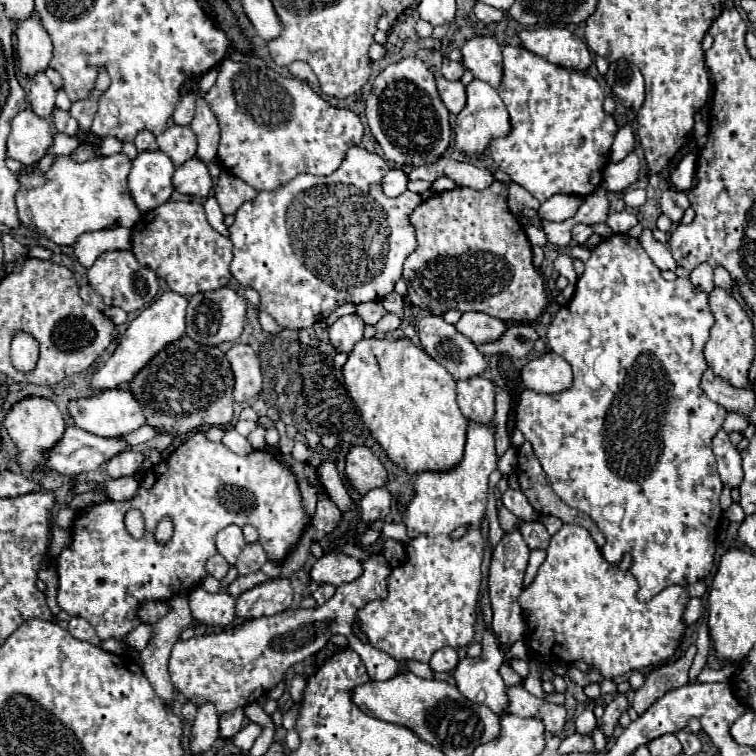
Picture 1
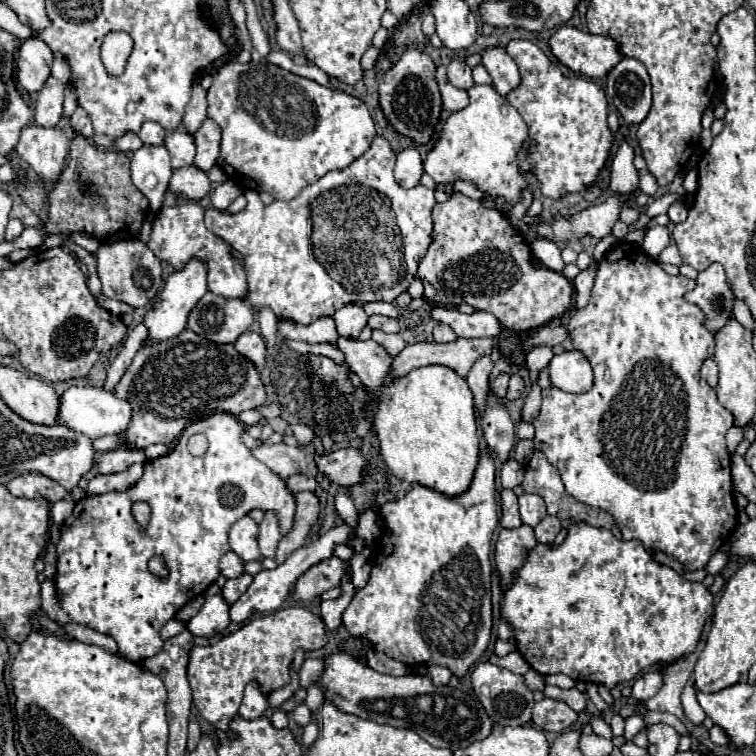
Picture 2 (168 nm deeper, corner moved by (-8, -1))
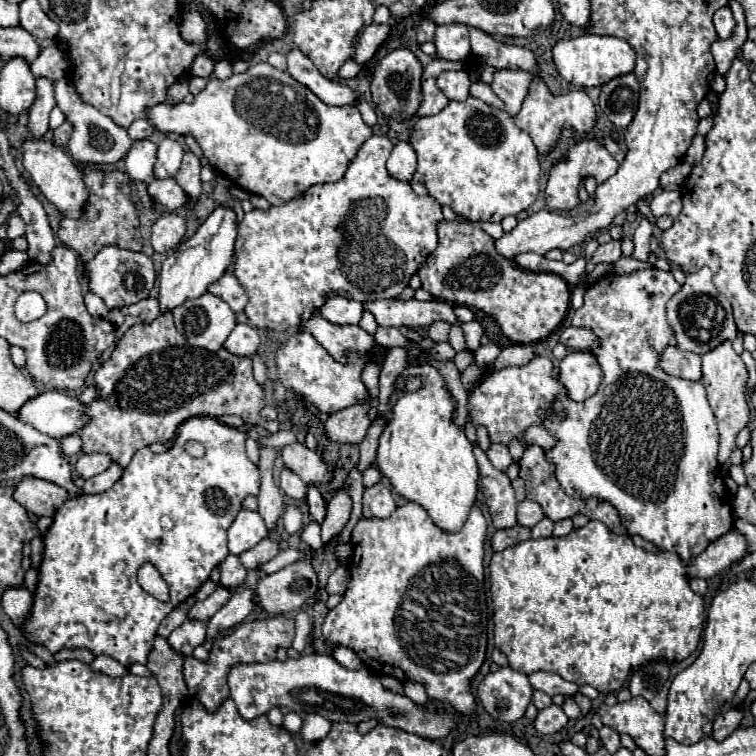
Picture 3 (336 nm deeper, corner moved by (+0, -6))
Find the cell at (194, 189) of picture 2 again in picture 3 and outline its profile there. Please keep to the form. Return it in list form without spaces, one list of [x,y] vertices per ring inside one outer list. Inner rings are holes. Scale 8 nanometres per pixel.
[[[172,177],[152,179],[148,183],[148,193],[150,193],[152,201],[166,211],[176,211],[188,203],[186,191]]]

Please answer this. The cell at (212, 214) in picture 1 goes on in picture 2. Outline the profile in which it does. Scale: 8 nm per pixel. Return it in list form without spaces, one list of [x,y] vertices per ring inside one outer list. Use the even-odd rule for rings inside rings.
[[[226,180],[224,184],[220,184],[220,186],[214,190],[214,194],[212,194],[212,204],[214,204],[216,210],[226,210],[226,208],[232,204],[232,200],[234,200],[236,196],[240,196],[240,194],[242,194],[242,190],[240,190],[232,180]]]

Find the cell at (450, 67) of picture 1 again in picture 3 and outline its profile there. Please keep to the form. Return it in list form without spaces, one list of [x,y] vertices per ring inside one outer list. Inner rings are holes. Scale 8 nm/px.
[[[444,71],[438,77],[438,87],[448,99],[462,101],[468,97],[468,89],[470,89],[468,73],[466,71]]]

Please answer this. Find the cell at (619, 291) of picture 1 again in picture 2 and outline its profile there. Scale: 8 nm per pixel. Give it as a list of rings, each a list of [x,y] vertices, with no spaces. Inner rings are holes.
[[[632,244],[614,246],[598,262],[596,282],[594,282],[588,306],[574,310],[572,318],[568,322],[572,346],[576,350],[580,350],[592,364],[594,386],[592,386],[592,390],[588,390],[584,394],[566,394],[566,392],[560,392],[558,388],[550,388],[550,394],[542,394],[542,410],[540,410],[540,416],[534,420],[536,450],[544,452],[548,462],[560,470],[562,482],[564,482],[566,492],[570,496],[574,496],[578,502],[584,502],[588,506],[610,512],[614,516],[624,540],[640,540],[646,550],[658,548],[658,550],[674,556],[676,560],[680,560],[686,570],[704,568],[708,564],[710,556],[720,550],[720,546],[730,538],[730,534],[734,532],[734,528],[738,524],[738,510],[736,510],[734,500],[732,500],[730,454],[726,450],[726,440],[724,440],[728,428],[732,428],[734,416],[724,406],[718,404],[714,388],[710,388],[708,382],[704,382],[698,374],[702,362],[714,354],[714,336],[704,328],[704,314],[698,310],[698,306],[688,304],[682,298],[694,286],[696,286],[696,282],[682,276],[682,274],[678,274],[678,276],[666,274],[660,268],[660,264],[654,258],[646,256],[638,246],[632,246]]]

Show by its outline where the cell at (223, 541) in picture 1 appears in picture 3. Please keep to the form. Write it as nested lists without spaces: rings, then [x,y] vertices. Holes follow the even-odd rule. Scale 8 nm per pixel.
[[[240,511],[228,529],[228,549],[232,555],[240,555],[252,549],[268,535],[264,519],[256,511]]]

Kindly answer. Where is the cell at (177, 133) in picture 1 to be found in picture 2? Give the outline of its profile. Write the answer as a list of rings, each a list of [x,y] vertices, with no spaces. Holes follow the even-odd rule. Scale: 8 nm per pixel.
[[[172,130],[166,134],[164,144],[172,156],[172,168],[184,168],[190,166],[196,154],[196,146],[194,146],[194,138],[188,132],[180,132],[180,130]]]

